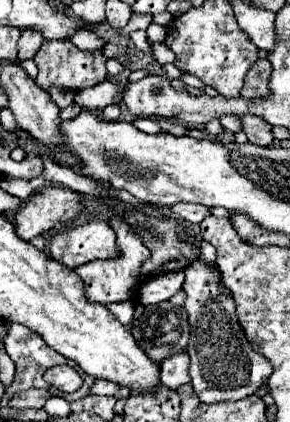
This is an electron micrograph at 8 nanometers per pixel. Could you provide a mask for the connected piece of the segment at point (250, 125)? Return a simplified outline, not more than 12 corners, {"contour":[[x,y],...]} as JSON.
{"contour":[[239,115],[251,143],[269,145],[271,125],[257,115]]}

